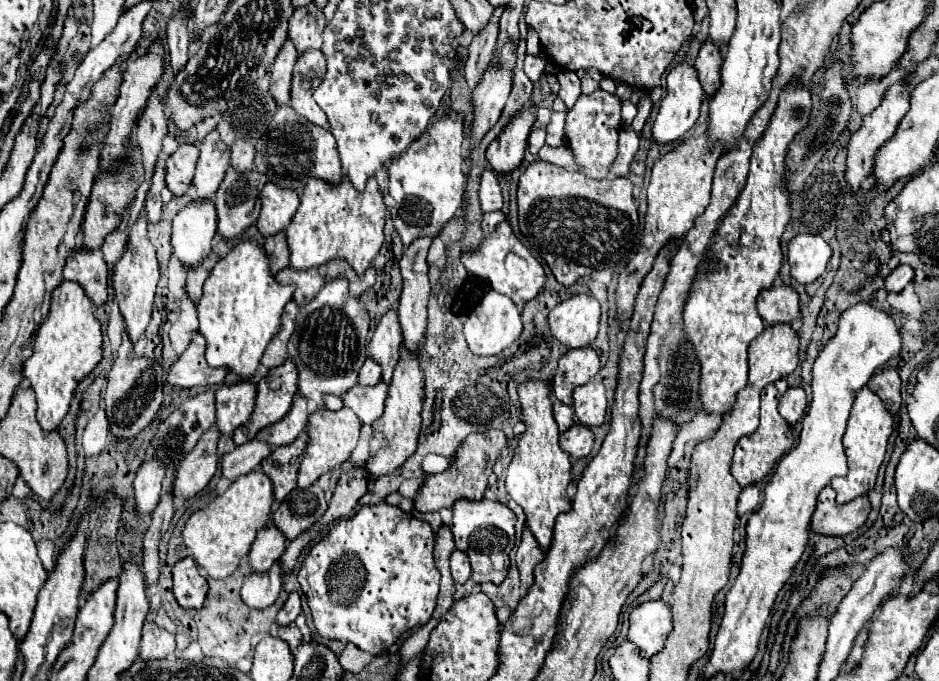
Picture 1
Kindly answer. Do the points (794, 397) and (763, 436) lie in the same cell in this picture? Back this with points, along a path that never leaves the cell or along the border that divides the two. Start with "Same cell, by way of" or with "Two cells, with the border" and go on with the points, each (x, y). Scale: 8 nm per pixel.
Two cells, with the border (781, 396), (778, 405), (779, 414), (790, 425), (792, 425)

